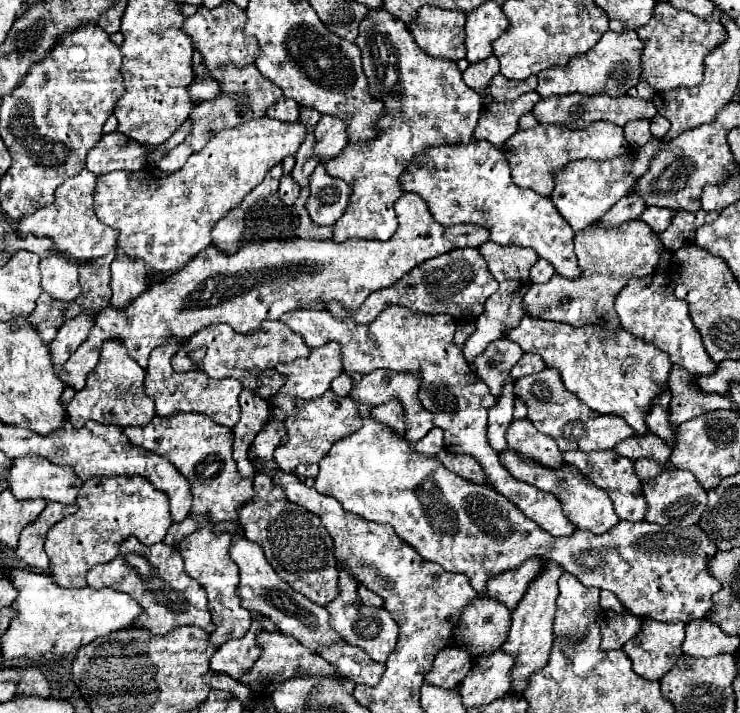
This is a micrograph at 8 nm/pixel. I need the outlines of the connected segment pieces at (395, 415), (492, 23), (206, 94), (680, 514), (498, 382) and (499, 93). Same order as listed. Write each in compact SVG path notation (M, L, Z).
M393 399L393 401L389 401L389 403L377 405L371 415L373 415L377 421L385 423L387 427L395 429L395 433L401 433L401 437L403 437L403 429L405 429L405 423L403 423L403 405L401 405L397 399Z
M485 3L473 13L467 15L465 25L465 47L467 47L467 61L477 63L491 55L491 41L501 37L507 29L507 19L499 5Z
M195 77L195 81L187 87L187 91L189 91L191 101L193 101L195 105L199 105L199 103L203 103L203 101L213 101L213 99L219 95L221 85L219 85L219 81L211 79L211 77L207 77L207 79Z
M663 469L655 479L643 481L643 497L647 501L645 519L659 525L675 523L677 527L691 527L699 521L701 513L707 505L707 491L697 483L697 479L689 471L681 469Z
M501 337L487 345L487 349L475 359L473 367L481 381L489 385L491 395L499 397L501 387L505 381L509 381L511 367L521 359L523 351L515 341L509 341L507 337Z
M497 73L493 77L493 81L485 87L485 91L495 103L499 103L499 101L513 101L527 91L535 91L535 87L537 87L535 75L531 75L523 81L513 81L513 79L505 79L501 73Z

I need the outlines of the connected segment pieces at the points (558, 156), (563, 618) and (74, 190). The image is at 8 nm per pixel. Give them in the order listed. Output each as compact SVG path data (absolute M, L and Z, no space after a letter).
M595 121L593 125L587 125L585 129L569 129L565 125L543 125L529 131L517 131L511 135L505 145L503 153L511 167L511 177L515 185L533 189L543 197L551 197L555 189L555 173L563 169L567 163L575 159L593 159L593 161L607 161L623 155L629 149L629 143L625 139L623 127L611 125L607 121Z
M563 573L559 577L557 613L553 623L555 637L565 637L573 643L581 641L601 611L599 589L581 585L571 573Z
M87 169L69 177L63 185L55 189L55 201L51 205L39 207L35 213L23 215L17 221L15 227L19 237L27 237L29 233L35 237L47 237L53 241L53 247L51 247L53 253L75 257L77 261L87 261L91 257L101 257L113 251L117 233L109 225L103 225L93 211L95 185L97 185L97 175Z

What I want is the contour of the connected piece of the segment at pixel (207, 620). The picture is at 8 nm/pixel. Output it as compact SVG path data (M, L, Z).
M129 537L127 553L121 551L113 561L89 569L87 585L95 589L107 585L131 595L145 609L143 617L139 617L135 625L155 635L167 635L183 625L193 625L203 631L211 629L211 613L209 613L209 601L205 589L185 573L179 551L165 543L143 545L135 537Z

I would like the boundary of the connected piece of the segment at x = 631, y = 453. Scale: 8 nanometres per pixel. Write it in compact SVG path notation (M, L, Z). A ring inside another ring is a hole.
M633 435L625 441L621 441L615 451L631 461L637 461L637 459L651 459L655 463L661 463L665 465L669 461L669 455L671 455L671 449L669 445L657 437L657 435Z

